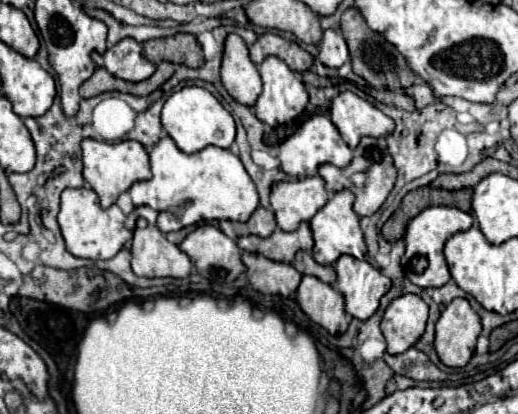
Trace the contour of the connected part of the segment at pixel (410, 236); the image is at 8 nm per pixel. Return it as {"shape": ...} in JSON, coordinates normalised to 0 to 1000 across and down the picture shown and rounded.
{"shape":[[[824,500],[817,505],[805,524],[797,524],[786,543],[782,558],[782,616],[774,626],[774,645],[782,669],[809,688],[809,693],[851,693],[871,674],[863,630],[855,621],[855,592],[859,582],[886,563],[886,558],[902,558],[913,543],[913,524],[882,500]]]}

